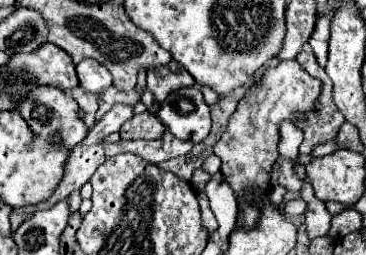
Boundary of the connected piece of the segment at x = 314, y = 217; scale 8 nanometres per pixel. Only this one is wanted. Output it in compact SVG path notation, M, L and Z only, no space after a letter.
M307 176L303 179L300 195L307 203L305 224L308 237L314 239L314 237L326 235L328 229L330 229L330 219L332 219L332 215L328 213L324 202L314 196L314 190Z

